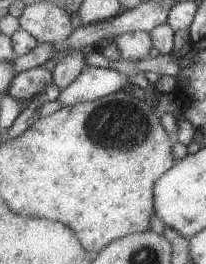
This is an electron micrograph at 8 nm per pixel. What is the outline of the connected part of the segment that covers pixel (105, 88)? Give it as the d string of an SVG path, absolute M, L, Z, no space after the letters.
M85 67L85 71L60 95L62 106L95 101L131 86L130 77L114 68Z

